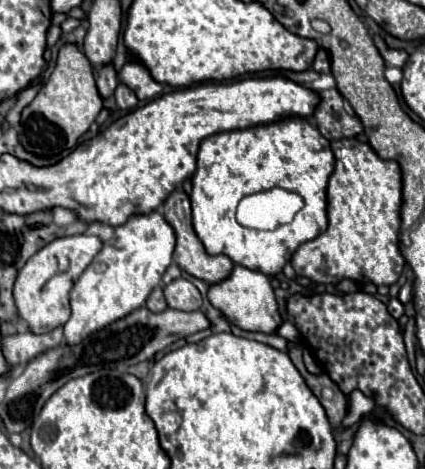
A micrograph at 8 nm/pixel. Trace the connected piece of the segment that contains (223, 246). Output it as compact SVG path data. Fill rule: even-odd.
M298 116L248 130L212 134L200 144L198 168L192 176L194 230L208 254L224 254L234 264L268 276L278 274L300 244L314 240L326 230L326 184L332 170L334 154L330 142L310 120ZM272 186L280 188L272 190Z

